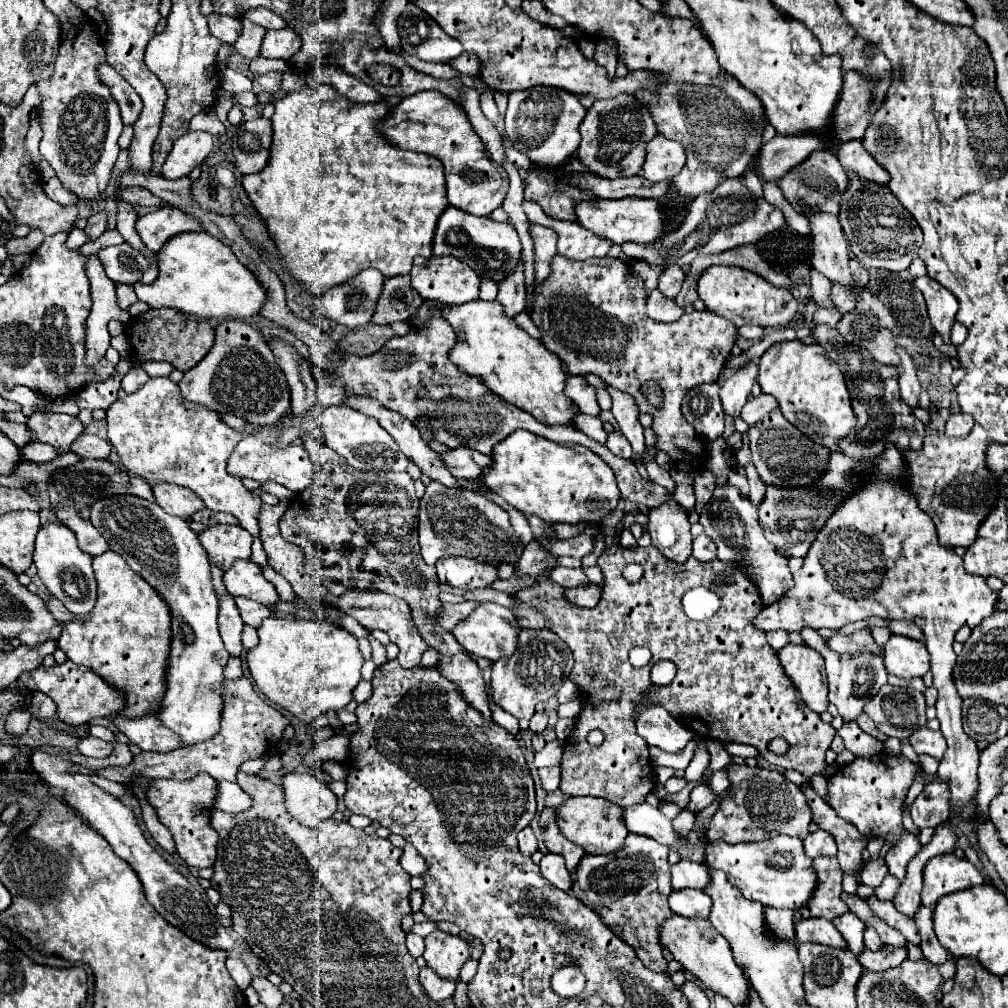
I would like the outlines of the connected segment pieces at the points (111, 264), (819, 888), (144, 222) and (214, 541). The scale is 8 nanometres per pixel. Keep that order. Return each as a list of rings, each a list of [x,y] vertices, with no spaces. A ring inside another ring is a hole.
[[[128,243],[104,247],[98,253],[98,259],[104,265],[106,275],[114,283],[126,283],[126,285],[134,285],[150,267],[146,253]]]
[[[816,857],[814,859],[814,871],[818,875],[816,889],[812,897],[794,911],[794,923],[810,917],[824,917],[824,919],[836,919],[848,911],[848,905],[840,899],[842,893],[842,869],[836,861],[836,857]]]
[[[166,205],[160,207],[144,217],[138,217],[136,221],[136,231],[140,235],[140,239],[144,241],[144,245],[158,253],[162,249],[162,245],[166,241],[170,241],[174,235],[180,233],[190,233],[190,231],[204,231],[200,221],[192,215],[188,215],[186,211]]]
[[[212,525],[198,535],[208,555],[226,571],[234,559],[250,559],[252,535],[240,525]]]

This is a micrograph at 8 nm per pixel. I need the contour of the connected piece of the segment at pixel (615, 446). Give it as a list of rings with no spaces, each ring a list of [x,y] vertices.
[[[610,433],[608,435],[608,449],[618,455],[618,457],[624,457],[624,459],[630,459],[632,457],[632,447],[630,447],[630,441],[622,435],[622,433]]]

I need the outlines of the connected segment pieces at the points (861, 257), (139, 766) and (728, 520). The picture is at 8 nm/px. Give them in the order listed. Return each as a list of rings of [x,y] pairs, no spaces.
[[[846,169],[848,187],[840,199],[838,221],[846,235],[852,255],[864,267],[882,267],[890,271],[906,271],[918,257],[922,245],[922,229],[914,221],[912,213],[896,199],[888,185],[862,181],[852,169]]]
[[[242,677],[234,681],[224,683],[224,713],[222,713],[222,729],[216,737],[200,743],[200,745],[190,745],[188,749],[180,747],[170,753],[142,753],[134,757],[132,765],[128,769],[100,769],[98,775],[126,785],[134,775],[140,777],[150,777],[150,779],[190,779],[198,773],[208,773],[214,779],[230,779],[236,781],[236,773],[240,763],[246,759],[256,759],[262,753],[274,751],[276,743],[282,739],[282,731],[288,725],[286,717],[264,703],[258,693],[254,691],[252,683]]]
[[[716,487],[710,503],[700,513],[700,523],[704,527],[704,533],[716,543],[718,559],[744,569],[748,579],[756,585],[764,607],[778,603],[786,595],[786,591],[794,587],[794,577],[788,569],[788,557],[784,557],[784,553],[780,553],[764,537],[764,529],[758,521],[756,507],[748,499],[744,499],[736,487]]]

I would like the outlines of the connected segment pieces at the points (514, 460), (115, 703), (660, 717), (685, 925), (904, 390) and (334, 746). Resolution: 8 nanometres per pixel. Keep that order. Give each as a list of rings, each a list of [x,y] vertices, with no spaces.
[[[514,431],[512,435],[508,435],[506,441],[496,445],[492,457],[494,457],[494,467],[484,475],[486,485],[494,493],[504,497],[512,507],[516,507],[526,515],[536,515],[548,523],[578,525],[580,521],[582,523],[604,521],[618,507],[620,489],[610,465],[584,445],[562,445],[532,435],[528,431]]]
[[[66,661],[64,665],[52,665],[52,667],[40,665],[38,669],[20,675],[16,685],[26,685],[32,691],[42,691],[48,697],[52,697],[54,703],[58,705],[56,715],[70,725],[88,723],[94,717],[108,717],[108,713],[118,713],[126,705],[124,691],[116,689],[114,685],[108,685],[108,681],[98,677],[98,673],[94,673],[92,669],[84,665],[76,665],[72,661]]]
[[[660,705],[638,709],[634,713],[634,723],[638,735],[648,745],[656,745],[668,753],[682,751],[692,737],[692,731]]]
[[[672,915],[664,925],[662,925],[662,935],[660,941],[664,947],[670,949],[674,959],[686,969],[692,971],[708,989],[714,993],[726,997],[734,1007],[742,1007],[750,1003],[750,981],[742,973],[742,969],[734,963],[732,949],[728,941],[716,933],[716,929],[710,925],[708,919],[688,919],[680,915]]]
[[[900,349],[900,357],[902,357],[902,363],[898,367],[898,383],[900,383],[900,395],[902,399],[906,401],[908,407],[916,409],[918,407],[918,397],[922,393],[922,387],[920,387],[920,381],[916,377],[916,369],[912,365],[912,359]]]
[[[332,735],[330,739],[318,743],[310,753],[304,755],[304,765],[306,767],[318,767],[322,761],[346,761],[348,759],[348,739],[342,735]]]

